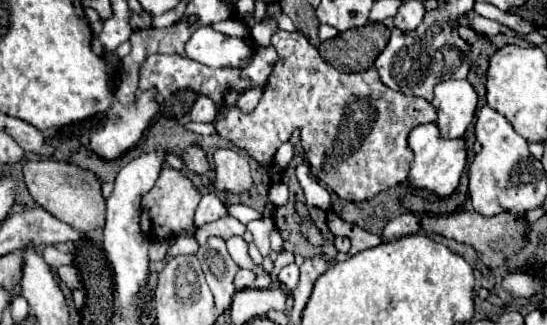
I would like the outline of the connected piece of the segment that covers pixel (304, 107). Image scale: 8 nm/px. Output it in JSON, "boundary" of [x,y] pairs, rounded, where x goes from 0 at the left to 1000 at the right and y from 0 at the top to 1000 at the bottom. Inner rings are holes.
{"boundary":[[[508,89],[508,95],[497,108],[497,138],[505,145],[512,182],[508,182],[508,194],[505,194],[505,206],[501,206],[501,218],[497,218],[497,231],[494,231],[494,243],[490,243],[490,262],[486,262],[486,274],[483,274],[483,292],[479,292],[475,317],[472,317],[468,335],[464,335],[461,348],[453,348],[453,354],[446,354],[435,329],[428,329],[424,342],[431,342],[435,354],[424,354],[424,360],[428,360],[424,378],[428,378],[428,372],[439,372],[439,391],[428,397],[428,403],[399,403],[399,415],[420,428],[431,452],[453,465],[453,477],[464,483],[479,514],[490,514],[490,508],[497,502],[497,483],[501,483],[505,458],[508,458],[519,434],[527,434],[527,422],[532,418],[537,400],[547,397],[550,409],[550,446],[567,505],[570,545],[578,545],[589,569],[596,569],[600,582],[607,582],[607,588],[611,588],[622,612],[629,612],[629,618],[669,618],[669,612],[687,606],[695,588],[706,588],[706,582],[713,582],[713,575],[720,575],[720,569],[728,569],[728,563],[739,563],[739,557],[746,551],[746,526],[750,526],[750,508],[753,508],[753,465],[746,465],[746,409],[750,409],[761,385],[793,378],[793,372],[797,372],[797,335],[793,335],[793,323],[782,317],[779,305],[746,298],[746,292],[739,292],[739,286],[731,286],[731,280],[717,280],[713,268],[706,268],[706,262],[695,249],[687,212],[673,212],[673,218],[662,218],[662,225],[625,225],[625,218],[611,212],[603,194],[596,194],[596,188],[585,175],[581,151],[570,145],[570,138],[563,132],[563,120],[559,120],[552,102],[545,102],[545,95],[527,102],[527,95]],[[651,305],[658,311],[658,342],[647,348],[647,403],[644,403],[644,391],[636,391],[636,397],[640,397],[640,403],[636,403],[636,397],[633,397],[633,360],[636,360],[636,335],[633,335],[633,329],[640,329],[640,311],[651,311]]]}

